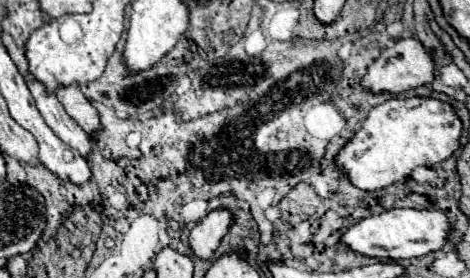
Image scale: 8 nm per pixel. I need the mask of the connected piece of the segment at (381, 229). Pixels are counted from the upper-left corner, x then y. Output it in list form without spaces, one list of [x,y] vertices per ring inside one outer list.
[[[394,208],[384,214],[368,216],[354,226],[346,228],[340,236],[340,244],[350,252],[378,258],[378,260],[404,260],[424,256],[428,252],[440,250],[446,234],[450,230],[450,222],[440,210],[414,210],[414,208]]]

